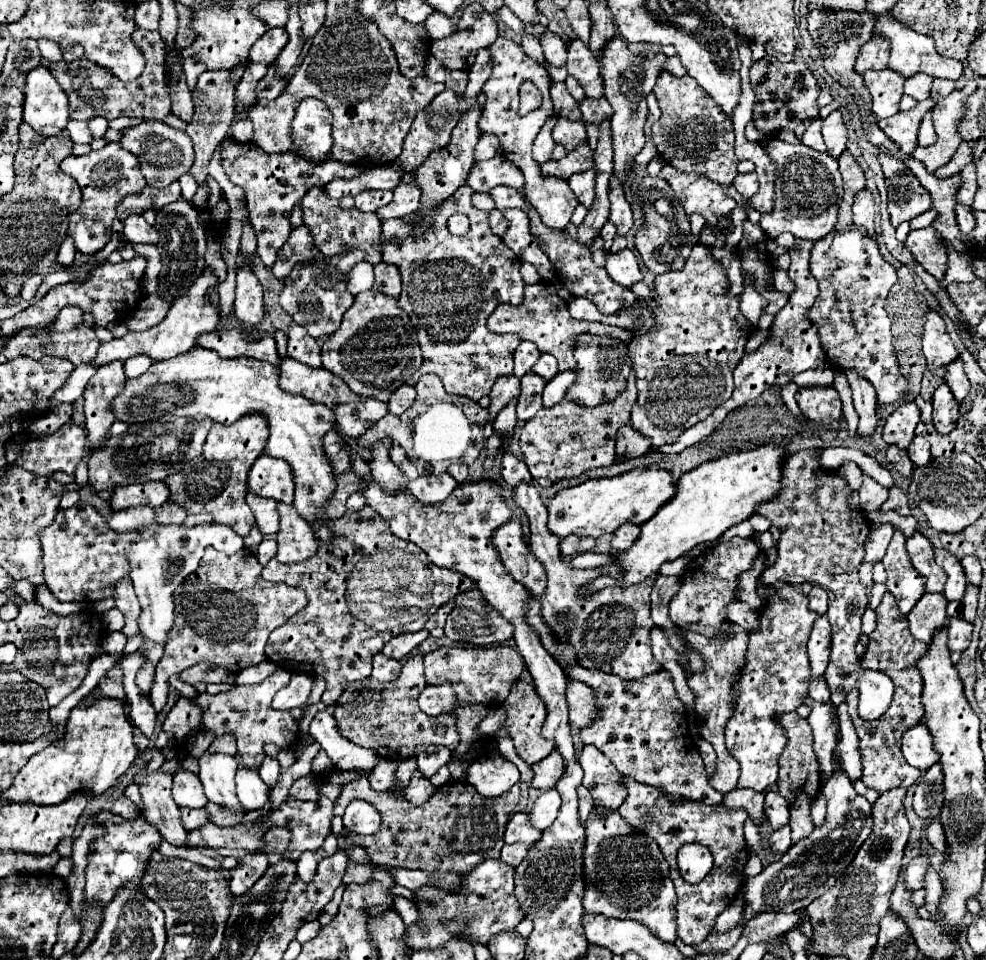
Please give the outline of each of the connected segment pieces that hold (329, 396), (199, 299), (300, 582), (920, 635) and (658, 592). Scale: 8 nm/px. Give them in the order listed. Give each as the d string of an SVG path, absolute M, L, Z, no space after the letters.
M289 357L283 359L283 363L281 363L279 383L281 383L281 389L287 391L287 393L303 395L305 399L323 403L329 409L333 409L335 415L337 415L337 425L339 425L341 433L347 435L347 437L361 437L365 433L365 421L377 423L387 413L387 405L385 403L377 403L373 399L361 399L359 395L353 395L353 391L345 385L345 381L341 381L331 371L327 371L323 367L309 369L307 365L301 365L299 361L293 361Z
M205 267L205 271L201 273L201 277L197 277L193 281L193 285L189 287L189 291L181 297L177 297L167 313L167 317L155 325L153 329L147 329L147 331L139 331L139 333L129 333L127 337L127 347L125 351L131 351L131 355L135 353L145 353L149 355L151 359L155 361L161 361L161 359L171 359L171 357L177 357L189 349L195 347L195 339L197 335L201 333L207 333L207 331L213 331L217 329L217 323L219 323L219 307L215 307L209 299L205 299L207 291L211 287L215 287L219 281L217 277L213 275L213 269L211 267Z
M369 507L347 511L341 519L329 521L329 527L335 533L333 545L319 543L317 555L305 561L305 565L281 565L277 559L273 559L267 563L267 567L263 567L265 581L281 581L309 593L309 605L297 613L297 617L289 619L271 633L265 653L271 663L287 671L301 671L313 677L321 675L327 683L323 703L335 705L347 683L361 681L371 675L373 653L379 653L391 639L389 631L377 631L365 625L365 621L357 621L353 613L349 613L349 605L345 605L345 581L349 581L353 565L361 561L361 553L365 553L365 549L389 549L395 535L391 533L387 521Z
M925 593L907 615L911 633L919 641L929 643L933 639L933 633L939 627L943 627L943 623L947 623L945 607L947 607L947 599L941 593Z
M659 575L657 581L653 585L653 589L650 594L651 600L651 617L653 617L653 623L665 631L667 639L669 639L669 645L677 651L679 655L679 665L681 669L685 671L685 677L689 677L691 673L687 673L689 667L685 667L687 663L687 657L685 657L685 649L681 645L681 639L675 637L677 635L677 627L671 623L669 619L669 601L671 597L677 593L677 589L681 587L681 581L679 577L665 577L665 575Z

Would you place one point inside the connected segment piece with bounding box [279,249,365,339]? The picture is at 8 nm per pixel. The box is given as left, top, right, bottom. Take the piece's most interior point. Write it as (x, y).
(316, 299)

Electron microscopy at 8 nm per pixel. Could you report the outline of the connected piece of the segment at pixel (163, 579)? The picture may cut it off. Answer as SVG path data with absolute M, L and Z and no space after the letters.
M145 523L139 527L137 537L129 549L129 565L131 565L131 581L141 603L141 615L137 619L141 635L165 645L169 639L169 631L173 629L173 595L177 587L197 569L203 551L215 545L217 551L237 553L243 549L243 539L229 527L219 523L201 523L195 527L187 525L163 525L163 523Z

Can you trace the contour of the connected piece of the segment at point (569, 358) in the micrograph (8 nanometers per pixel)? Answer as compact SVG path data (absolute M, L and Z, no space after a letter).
M551 283L527 285L525 287L525 301L521 305L517 305L517 307L513 307L513 305L499 305L491 313L491 317L487 321L487 327L493 333L515 333L521 339L533 341L541 353L551 353L559 361L559 371L569 371L575 365L573 349L569 349L569 345L571 345L569 337L573 337L573 333L587 331L587 333L605 333L605 335L613 335L613 337L627 337L627 335L631 335L631 333L627 333L623 329L613 329L611 325L573 319L569 315L567 303L557 295L557 289Z

